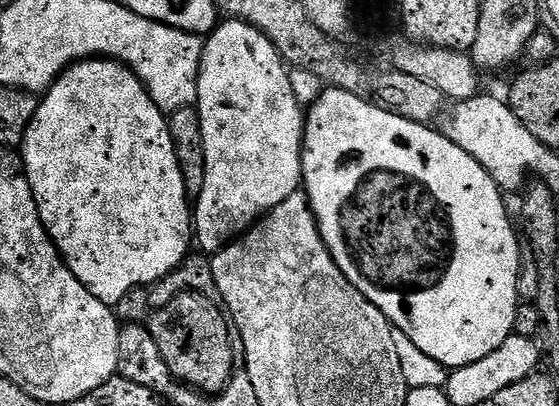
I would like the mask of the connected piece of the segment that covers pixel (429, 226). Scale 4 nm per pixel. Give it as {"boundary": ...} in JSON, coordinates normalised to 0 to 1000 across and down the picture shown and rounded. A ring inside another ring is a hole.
{"boundary":[[[585,217],[569,232],[544,288],[540,456],[547,485],[555,493],[572,579],[601,658],[608,658],[623,697],[630,697],[630,707],[637,707],[637,717],[644,717],[644,727],[651,727],[658,746],[674,756],[705,808],[723,815],[723,825],[730,825],[730,835],[737,835],[737,845],[744,845],[744,855],[751,855],[758,874],[780,884],[780,894],[810,914],[880,874],[880,865],[887,865],[887,855],[894,855],[894,845],[907,840],[919,820],[919,788],[930,749],[923,717],[930,584],[923,571],[921,547],[919,554],[912,547],[912,534],[905,527],[905,505],[898,498],[900,468],[877,438],[873,419],[852,401],[852,392],[844,392],[837,372],[807,347],[796,325],[784,320],[782,328],[769,308],[753,308],[687,273],[665,254],[651,254],[651,244],[637,244],[637,234],[614,219]]]}

